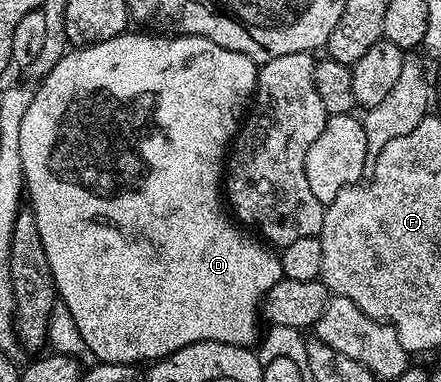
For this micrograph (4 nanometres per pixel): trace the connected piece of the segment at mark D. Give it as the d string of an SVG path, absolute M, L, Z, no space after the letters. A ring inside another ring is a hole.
M125 32L92 46L69 49L64 58L54 64L52 71L39 79L34 100L30 100L30 108L26 108L26 116L22 116L22 128L18 128L18 152L22 152L26 198L32 201L30 209L38 224L38 236L42 236L46 260L50 260L50 272L54 276L59 301L74 316L75 327L86 342L88 354L94 356L96 362L123 366L136 362L151 364L195 342L251 347L258 338L256 329L260 326L260 330L262 326L266 292L280 282L284 273L279 253L237 225L226 209L222 197L222 175L226 170L226 155L256 93L257 63L250 56L242 56L242 52L230 52L230 48L222 48L210 40L189 34L157 36L152 32L132 33Z

